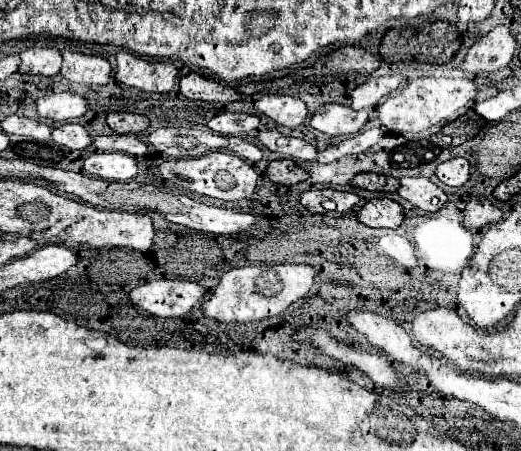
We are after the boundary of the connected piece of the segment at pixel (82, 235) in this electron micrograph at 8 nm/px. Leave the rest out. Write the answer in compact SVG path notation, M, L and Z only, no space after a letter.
M19 182L19 196L23 200L39 200L39 204L47 204L47 220L35 228L35 244L47 246L51 240L67 240L71 248L129 248L141 254L147 254L153 250L155 244L155 230L151 224L151 218L145 214L129 214L129 212L117 212L117 210L103 210L103 208L93 208L91 204L85 202L75 202L67 196L53 194L51 190L29 184L29 182Z

